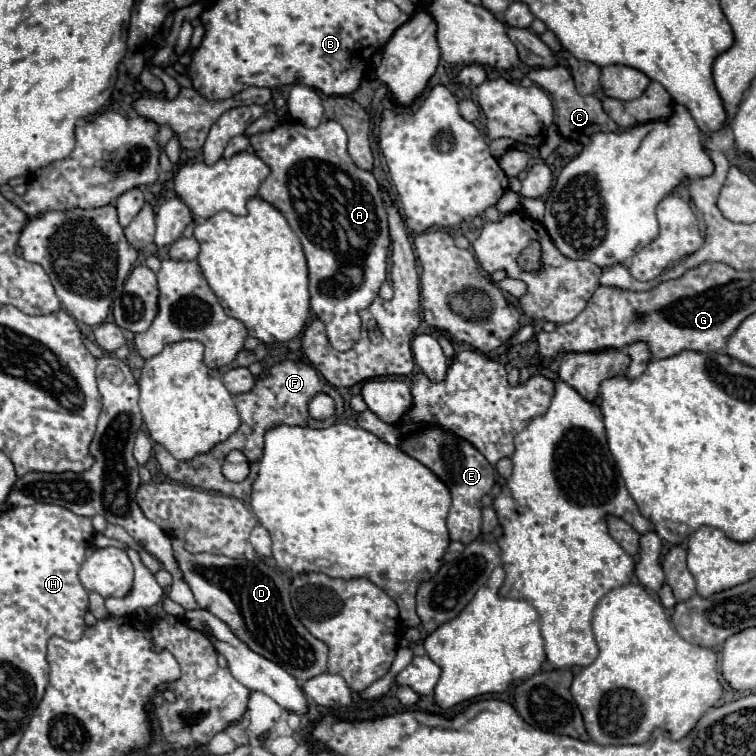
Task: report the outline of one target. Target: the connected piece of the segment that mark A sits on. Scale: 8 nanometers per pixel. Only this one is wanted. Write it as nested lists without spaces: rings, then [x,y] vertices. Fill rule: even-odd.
[[[290,120],[279,123],[264,133],[252,135],[250,143],[254,147],[254,153],[270,167],[270,175],[264,179],[264,183],[258,189],[258,195],[272,203],[288,221],[292,231],[302,241],[308,271],[310,271],[310,309],[320,317],[326,325],[328,339],[334,349],[348,351],[354,347],[354,343],[360,339],[360,317],[358,311],[366,309],[372,299],[378,295],[380,285],[386,281],[386,259],[390,251],[390,235],[388,235],[388,221],[386,221],[386,209],[380,197],[378,181],[372,177],[372,173],[358,169],[352,159],[346,153],[346,131],[336,121],[322,121],[316,129],[304,129],[302,124]],[[340,155],[348,165],[350,173],[364,175],[364,179],[350,177],[344,167],[340,167]]]

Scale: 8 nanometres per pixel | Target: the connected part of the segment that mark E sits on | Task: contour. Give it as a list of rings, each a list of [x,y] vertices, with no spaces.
[[[438,427],[424,429],[420,433],[408,435],[402,443],[400,449],[420,463],[424,463],[428,469],[432,469],[450,489],[452,493],[452,507],[448,513],[448,531],[452,541],[462,541],[462,543],[472,543],[478,533],[480,533],[480,499],[492,489],[494,485],[494,467],[484,459],[484,455],[474,449],[468,441],[450,435]]]

